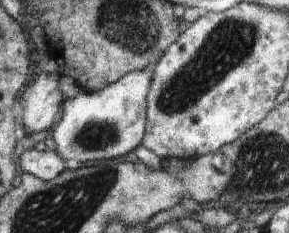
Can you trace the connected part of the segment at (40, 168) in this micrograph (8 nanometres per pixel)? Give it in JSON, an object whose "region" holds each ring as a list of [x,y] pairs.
{"region":[[[34,147],[31,149],[26,148],[20,155],[22,172],[35,175],[36,178],[45,181],[54,180],[68,167],[53,149],[46,148],[45,151],[38,151]]]}

